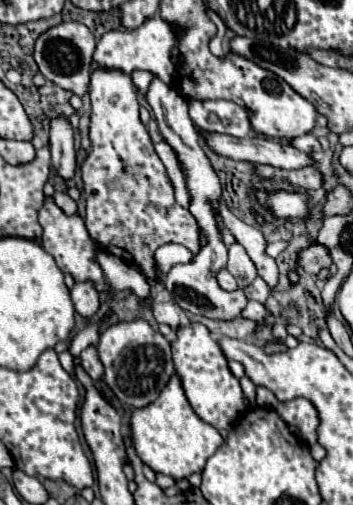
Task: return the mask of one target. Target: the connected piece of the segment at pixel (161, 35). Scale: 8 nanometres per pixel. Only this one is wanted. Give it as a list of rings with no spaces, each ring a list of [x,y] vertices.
[[[152,18],[146,20],[146,24],[142,24],[140,28],[134,30],[126,30],[126,32],[106,32],[100,40],[98,40],[98,48],[94,50],[92,56],[92,72],[98,68],[104,70],[120,70],[124,74],[132,74],[136,70],[148,70],[156,76],[160,76],[160,80],[164,82],[172,82],[174,76],[166,76],[166,56],[170,56],[170,50],[178,44],[176,42],[176,30],[166,24],[162,18]]]

